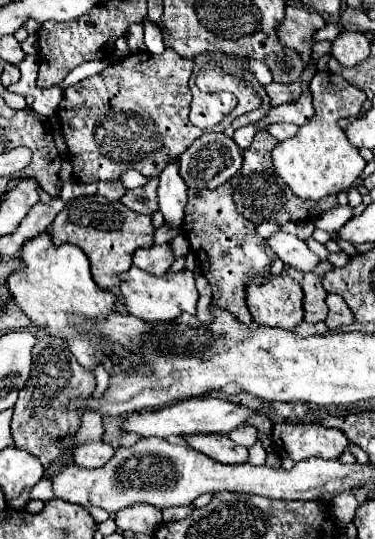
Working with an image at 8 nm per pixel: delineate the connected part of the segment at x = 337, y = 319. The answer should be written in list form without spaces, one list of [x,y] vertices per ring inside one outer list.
[[[329,293],[329,295],[327,295],[327,305],[329,305],[329,315],[327,315],[325,323],[327,323],[329,329],[355,323],[353,311],[347,307],[347,303],[343,301],[343,297],[339,297],[339,295],[335,295],[335,293]]]

